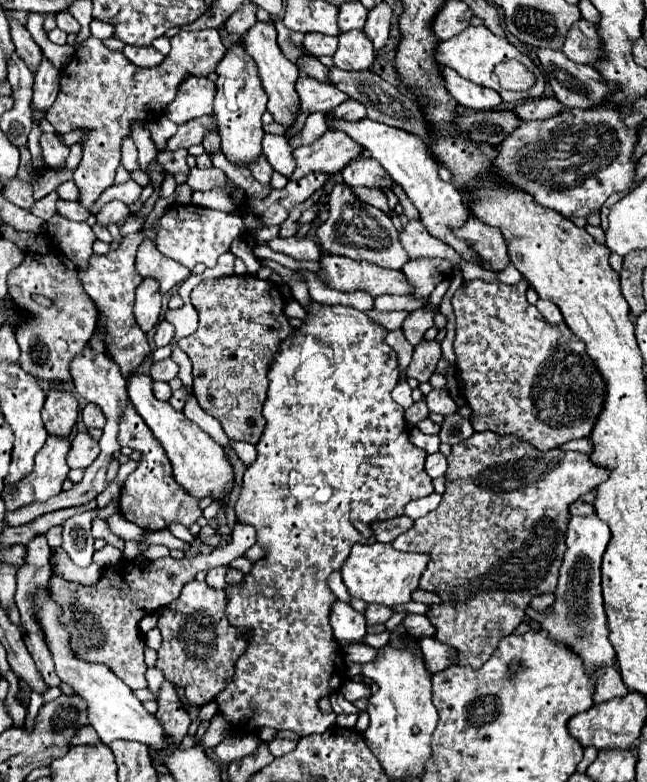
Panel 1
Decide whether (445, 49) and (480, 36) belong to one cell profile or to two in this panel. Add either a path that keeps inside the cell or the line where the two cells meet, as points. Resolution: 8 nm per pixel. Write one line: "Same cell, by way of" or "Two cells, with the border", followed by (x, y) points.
Same cell, by way of (460, 45)

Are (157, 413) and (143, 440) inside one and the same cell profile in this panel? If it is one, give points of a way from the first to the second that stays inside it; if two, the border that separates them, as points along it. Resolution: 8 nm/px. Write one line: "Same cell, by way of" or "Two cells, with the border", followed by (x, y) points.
Two cells, with the border (129, 402), (132, 402), (135, 410), (142, 416), (154, 437), (162, 445)

